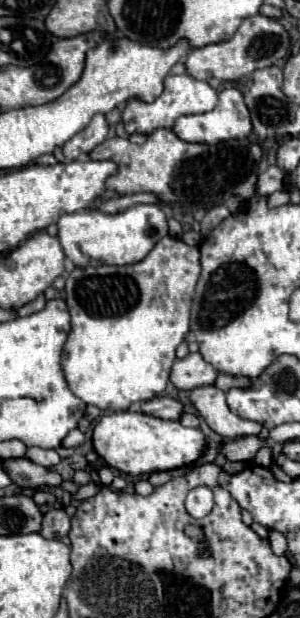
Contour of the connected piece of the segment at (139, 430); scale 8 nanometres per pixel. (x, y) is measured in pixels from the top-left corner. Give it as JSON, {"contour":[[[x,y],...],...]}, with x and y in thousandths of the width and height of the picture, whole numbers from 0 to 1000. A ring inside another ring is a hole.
{"contour":[[[370,668],[343,672],[310,694],[310,720],[323,736],[377,759],[423,769],[497,769],[523,762],[570,762],[637,756],[683,733],[690,710],[670,694],[610,691],[597,681],[550,681],[483,668]]]}

